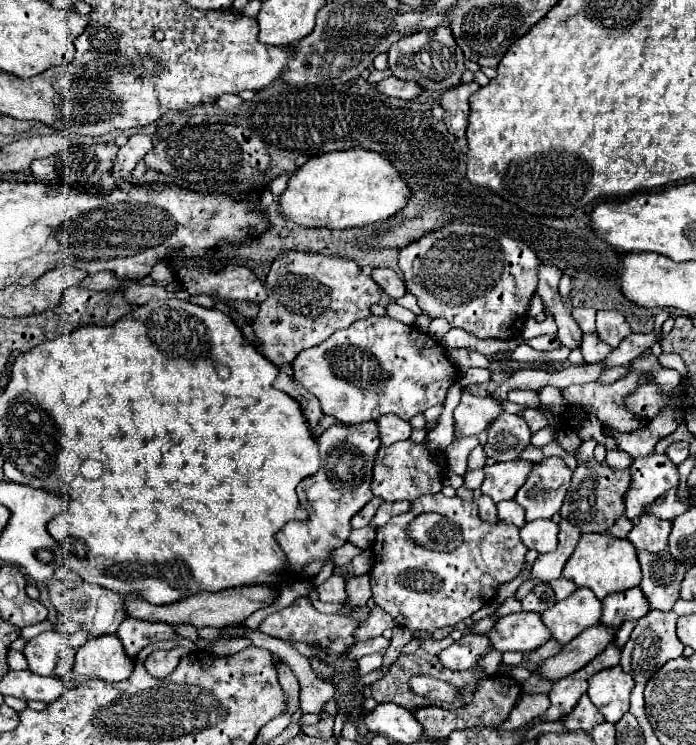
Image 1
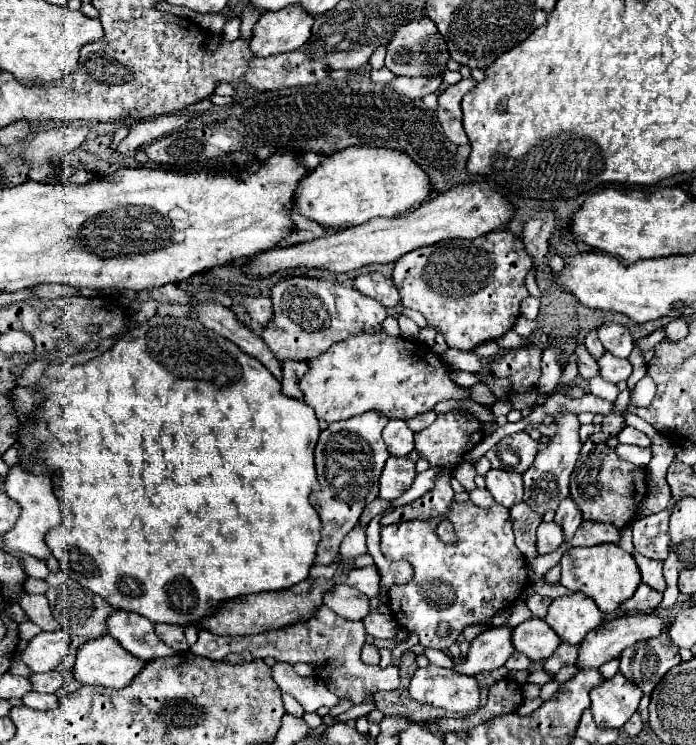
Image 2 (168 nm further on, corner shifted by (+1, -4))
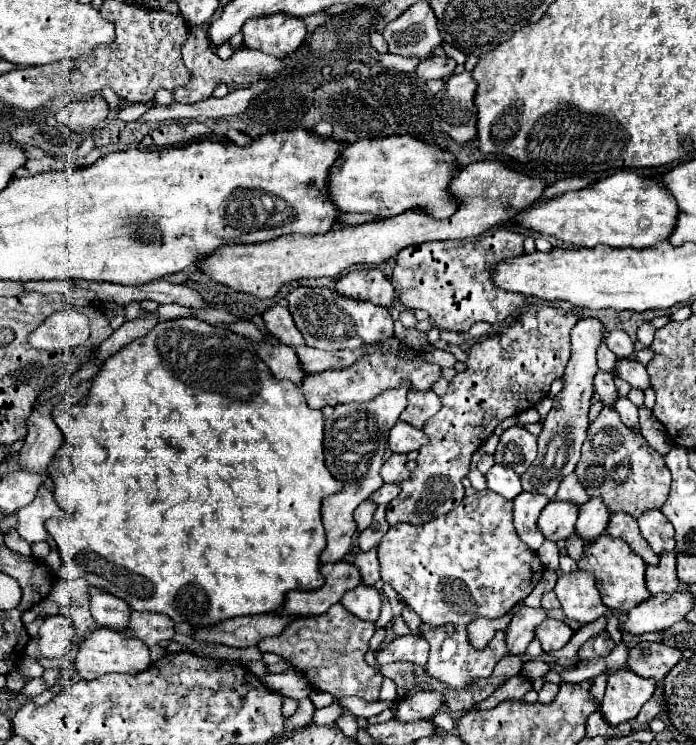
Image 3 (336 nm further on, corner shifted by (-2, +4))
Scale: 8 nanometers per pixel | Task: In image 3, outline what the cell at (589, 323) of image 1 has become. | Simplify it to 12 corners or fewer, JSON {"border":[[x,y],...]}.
{"border":[[603,344],[597,350],[601,372],[613,372],[617,356]]}

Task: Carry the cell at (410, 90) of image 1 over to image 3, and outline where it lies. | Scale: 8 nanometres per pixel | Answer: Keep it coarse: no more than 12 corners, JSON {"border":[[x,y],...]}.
{"border":[[449,56],[421,60],[417,76],[445,80],[453,74],[455,60]]}

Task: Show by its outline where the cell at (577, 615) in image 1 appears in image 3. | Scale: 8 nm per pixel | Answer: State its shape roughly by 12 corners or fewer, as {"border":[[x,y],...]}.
{"border":[[589,572],[561,574],[555,594],[569,620],[589,624],[607,616],[611,639],[619,621],[601,602]]}

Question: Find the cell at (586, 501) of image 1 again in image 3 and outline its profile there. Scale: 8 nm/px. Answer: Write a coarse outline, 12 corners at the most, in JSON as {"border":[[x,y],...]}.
{"border":[[603,406],[575,474],[639,518],[671,486],[665,460]]}

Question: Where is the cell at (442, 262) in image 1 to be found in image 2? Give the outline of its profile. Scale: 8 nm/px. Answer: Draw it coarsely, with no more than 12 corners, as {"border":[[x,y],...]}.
{"border":[[508,230],[408,252],[402,304],[472,350],[514,328],[532,258]]}

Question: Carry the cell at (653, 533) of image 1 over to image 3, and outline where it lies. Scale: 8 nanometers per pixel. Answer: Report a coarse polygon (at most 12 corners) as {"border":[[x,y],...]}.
{"border":[[661,510],[637,518],[655,554],[675,550],[673,524]]}

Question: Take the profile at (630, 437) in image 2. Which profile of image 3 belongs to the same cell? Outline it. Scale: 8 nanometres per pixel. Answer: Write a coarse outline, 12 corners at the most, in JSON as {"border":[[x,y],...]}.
{"border":[[619,398],[613,408],[627,426],[637,428],[637,406]]}

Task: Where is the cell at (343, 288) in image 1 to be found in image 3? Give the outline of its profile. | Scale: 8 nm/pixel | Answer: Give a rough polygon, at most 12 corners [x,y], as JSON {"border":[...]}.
{"border":[[295,288],[305,344],[353,350],[393,336],[383,306]]}

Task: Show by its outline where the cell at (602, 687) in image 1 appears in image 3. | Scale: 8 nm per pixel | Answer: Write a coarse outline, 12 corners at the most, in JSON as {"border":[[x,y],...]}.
{"border":[[629,668],[607,678],[601,714],[611,726],[637,718],[655,680]]}

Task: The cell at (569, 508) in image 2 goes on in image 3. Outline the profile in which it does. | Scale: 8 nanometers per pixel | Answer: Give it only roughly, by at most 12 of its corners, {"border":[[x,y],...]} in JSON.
{"border":[[575,472],[561,480],[555,498],[579,506],[589,500]]}

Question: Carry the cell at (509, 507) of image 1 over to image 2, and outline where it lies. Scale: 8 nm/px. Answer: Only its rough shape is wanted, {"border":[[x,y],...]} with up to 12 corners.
{"border":[[528,504],[510,508],[516,546],[536,556],[536,528],[542,516]]}

